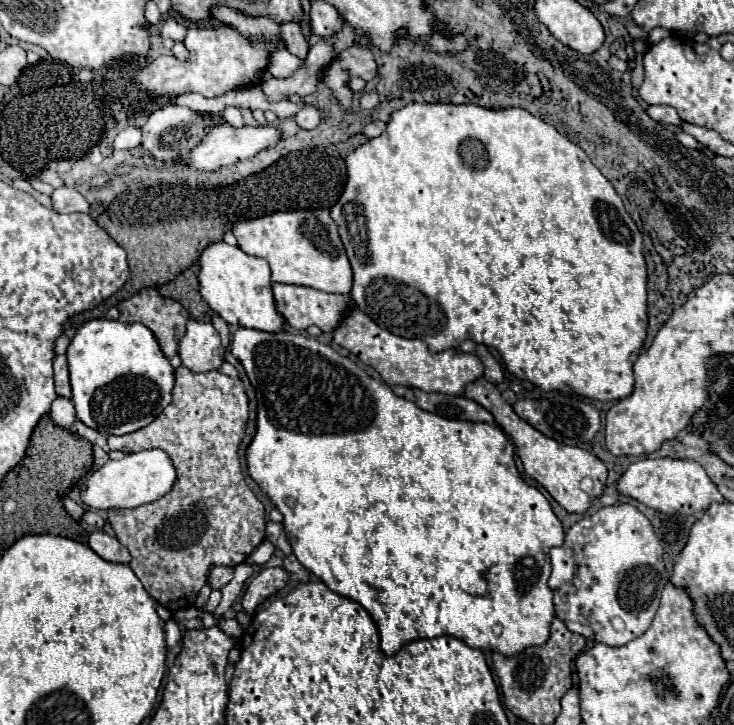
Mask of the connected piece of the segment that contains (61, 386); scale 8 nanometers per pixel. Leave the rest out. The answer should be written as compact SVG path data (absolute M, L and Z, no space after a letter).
M55 356L55 360L53 360L53 378L55 378L55 392L57 392L57 396L71 398L69 372L67 372L65 356Z

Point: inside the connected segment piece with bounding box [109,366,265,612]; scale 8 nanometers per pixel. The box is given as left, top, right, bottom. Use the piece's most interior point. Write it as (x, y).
(200, 430)

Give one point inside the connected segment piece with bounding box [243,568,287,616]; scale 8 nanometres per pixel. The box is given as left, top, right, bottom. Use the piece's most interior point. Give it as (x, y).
(269, 581)

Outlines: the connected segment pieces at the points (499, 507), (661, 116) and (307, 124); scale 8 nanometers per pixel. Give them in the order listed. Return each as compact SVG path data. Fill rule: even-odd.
M239 328L233 334L231 354L243 364L257 400L257 430L245 450L249 476L283 514L283 528L297 560L317 578L321 578L335 594L361 604L371 614L381 634L381 650L387 656L397 654L405 644L413 640L439 636L455 636L471 648L491 648L503 652L505 656L515 656L527 646L547 642L549 624L555 616L553 592L547 588L551 574L549 548L563 544L563 526L553 514L549 500L537 488L525 484L519 478L513 458L513 442L499 426L485 422L449 420L433 412L425 412L415 402L397 396L385 382L369 376L351 358L309 336L291 334L285 330L263 332Z
M649 106L647 114L657 120L657 122L667 122L667 124L681 124L683 120L677 116L677 110L673 106Z
M307 104L303 110L299 110L299 112L295 114L295 122L297 122L299 128L311 130L311 128L315 128L315 126L321 122L321 112L319 112L315 106L309 106L309 104Z

